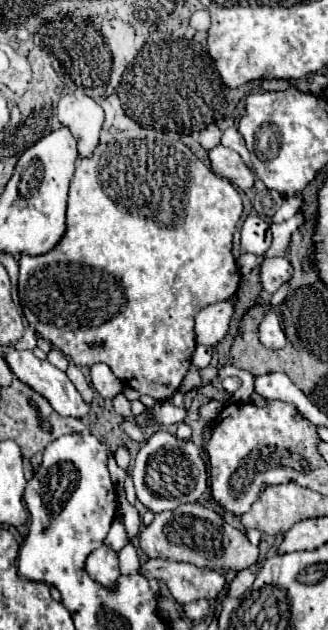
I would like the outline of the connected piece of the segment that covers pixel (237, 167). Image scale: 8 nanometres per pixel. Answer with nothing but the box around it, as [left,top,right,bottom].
[209,145,255,191]

